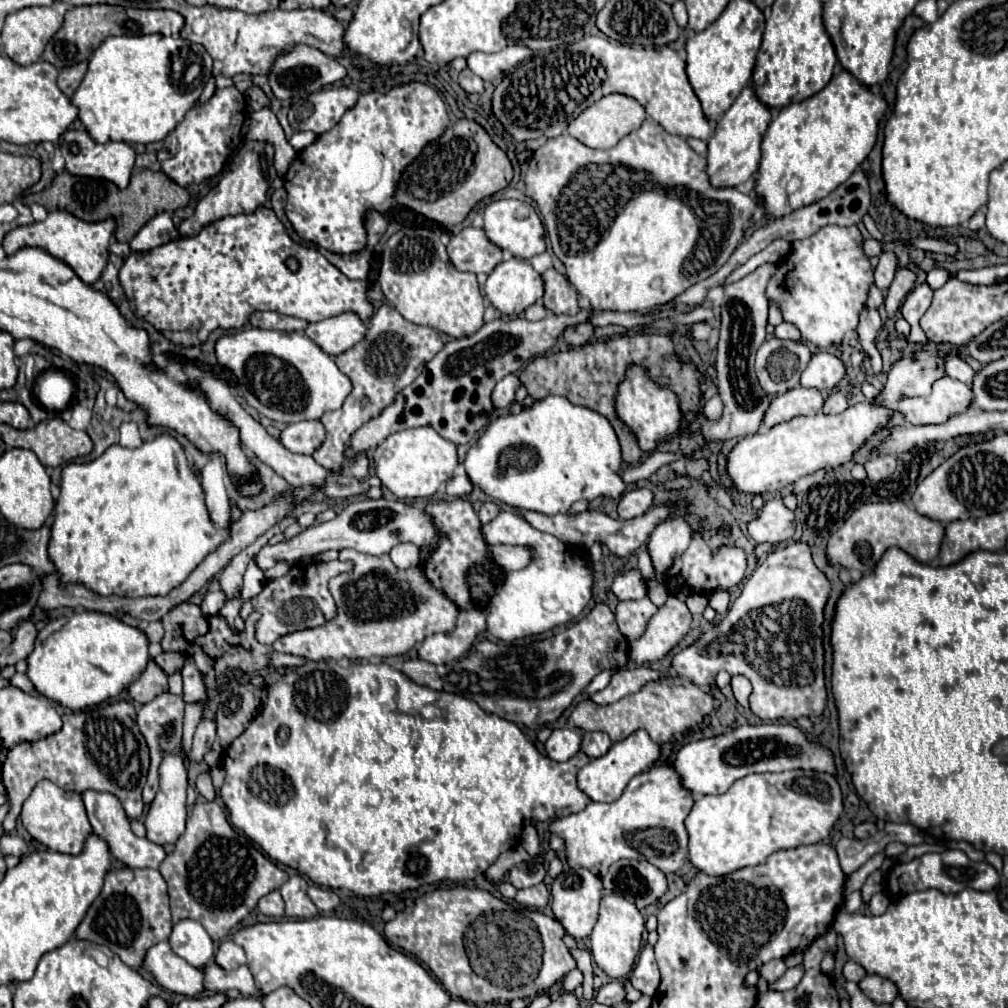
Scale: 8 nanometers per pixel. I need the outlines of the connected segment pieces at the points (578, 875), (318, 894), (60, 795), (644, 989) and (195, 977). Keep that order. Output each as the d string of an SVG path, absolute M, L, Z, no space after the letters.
M566 868L560 876L556 876L550 892L552 892L552 912L554 918L564 926L566 934L570 934L572 938L588 938L596 918L598 918L598 904L600 904L600 890L602 890L602 880L598 876L592 876L592 872L588 872L586 868L580 870L570 870Z
M310 886L308 888L308 896L310 900L316 904L316 908L324 914L332 912L336 906L338 906L338 896L332 892L332 890L326 890L326 888L320 888L320 886Z
M42 780L40 784L36 784L32 796L24 802L22 824L30 832L30 836L40 844L44 844L46 848L62 854L72 854L72 856L84 850L86 838L92 834L92 826L88 822L82 796L76 792L66 792L48 780Z
M650 944L644 946L644 950L640 952L634 970L630 972L630 982L636 990L640 990L642 994L652 996L658 990L660 984L660 970L654 958L654 948Z
M166 940L148 950L144 968L152 972L156 982L168 992L182 994L186 998L196 998L206 992L204 974L176 956Z

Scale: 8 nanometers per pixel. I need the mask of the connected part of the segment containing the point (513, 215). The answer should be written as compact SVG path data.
M496 200L490 202L484 210L484 232L492 244L496 244L502 250L508 250L514 258L530 260L536 254L542 254L546 250L546 232L542 226L540 216L536 214L534 206L520 200Z

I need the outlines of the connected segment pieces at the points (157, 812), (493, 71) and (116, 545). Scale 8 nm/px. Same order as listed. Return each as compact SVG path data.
M180 748L174 754L164 754L160 762L160 790L146 814L146 838L154 844L174 844L178 836L184 832L186 822L186 788L188 788L188 774L186 774L186 756Z
M508 46L500 52L494 54L486 54L486 52L472 52L466 60L468 60L468 68L472 72L476 72L482 80L498 80L504 74L512 72L516 68L516 64L520 64L522 60L526 60L526 56L530 56L532 50L530 48L520 48L520 46Z
M160 434L156 436L156 440L152 442L144 442L140 448L124 448L124 446L110 446L100 458L88 462L88 464L68 464L62 470L62 482L60 482L60 498L56 500L54 506L56 518L52 524L52 536L50 536L50 544L48 544L48 556L56 566L56 572L60 574L60 586L66 588L70 582L72 584L84 584L88 590L100 594L100 596L124 596L124 598L144 598L144 596L166 596L174 586L180 586L188 574L204 560L204 556L212 550L216 550L226 538L228 538L228 530L218 530L212 526L210 516L208 516L208 508L204 504L204 492L200 486L200 480L196 478L196 474L188 468L188 460L186 454L182 450L182 446L178 444L176 438L168 436L168 434Z

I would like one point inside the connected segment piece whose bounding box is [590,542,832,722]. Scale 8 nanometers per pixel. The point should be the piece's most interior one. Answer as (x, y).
(788, 677)

